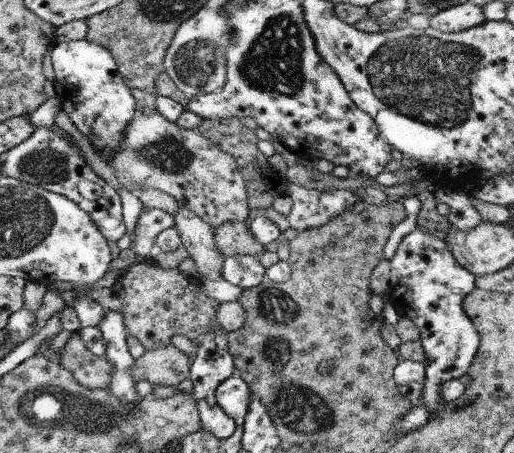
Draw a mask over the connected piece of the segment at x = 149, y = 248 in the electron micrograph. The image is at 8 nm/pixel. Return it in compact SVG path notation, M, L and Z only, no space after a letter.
M156 208L141 210L135 223L133 248L135 256L145 257L154 254L154 240L163 229L174 226L173 217Z

